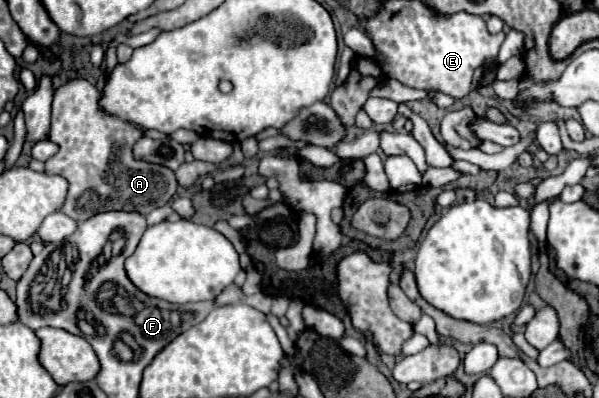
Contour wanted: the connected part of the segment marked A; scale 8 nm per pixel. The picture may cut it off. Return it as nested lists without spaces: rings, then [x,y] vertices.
[[[73,78],[55,90],[49,140],[59,146],[59,152],[45,162],[45,172],[59,174],[69,182],[61,210],[77,222],[103,210],[127,210],[147,216],[175,196],[175,172],[133,158],[133,146],[145,132],[115,116],[101,114],[97,102],[99,90],[85,78]]]

